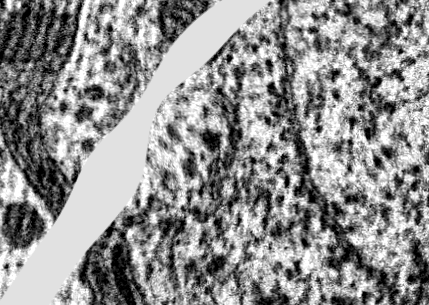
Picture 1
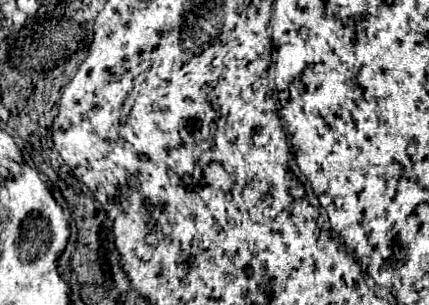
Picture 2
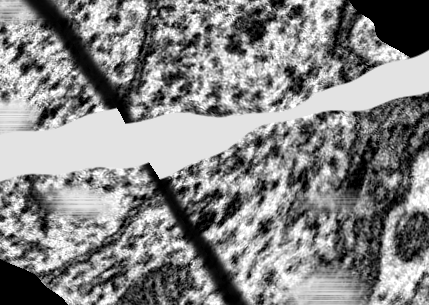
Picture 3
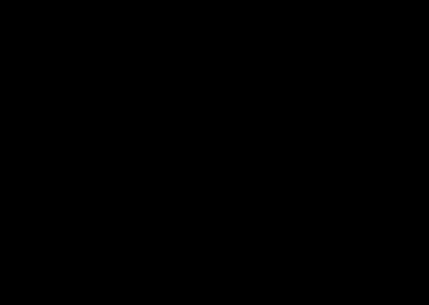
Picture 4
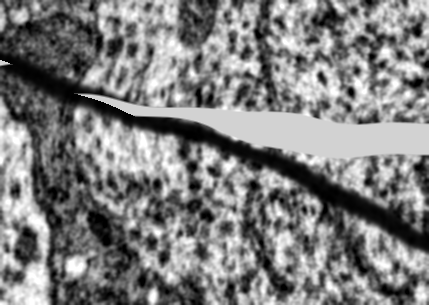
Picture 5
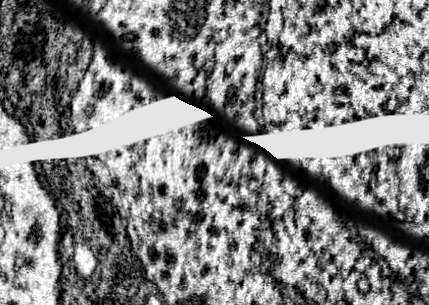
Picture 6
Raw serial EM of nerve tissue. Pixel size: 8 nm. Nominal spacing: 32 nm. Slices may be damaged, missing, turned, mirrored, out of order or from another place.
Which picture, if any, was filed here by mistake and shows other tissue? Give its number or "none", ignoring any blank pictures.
none

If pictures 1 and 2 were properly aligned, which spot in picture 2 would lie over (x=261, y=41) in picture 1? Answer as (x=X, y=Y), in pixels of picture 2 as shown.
(x=252, y=36)

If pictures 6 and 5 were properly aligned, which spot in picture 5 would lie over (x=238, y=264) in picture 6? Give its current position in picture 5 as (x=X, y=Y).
(x=230, y=245)

